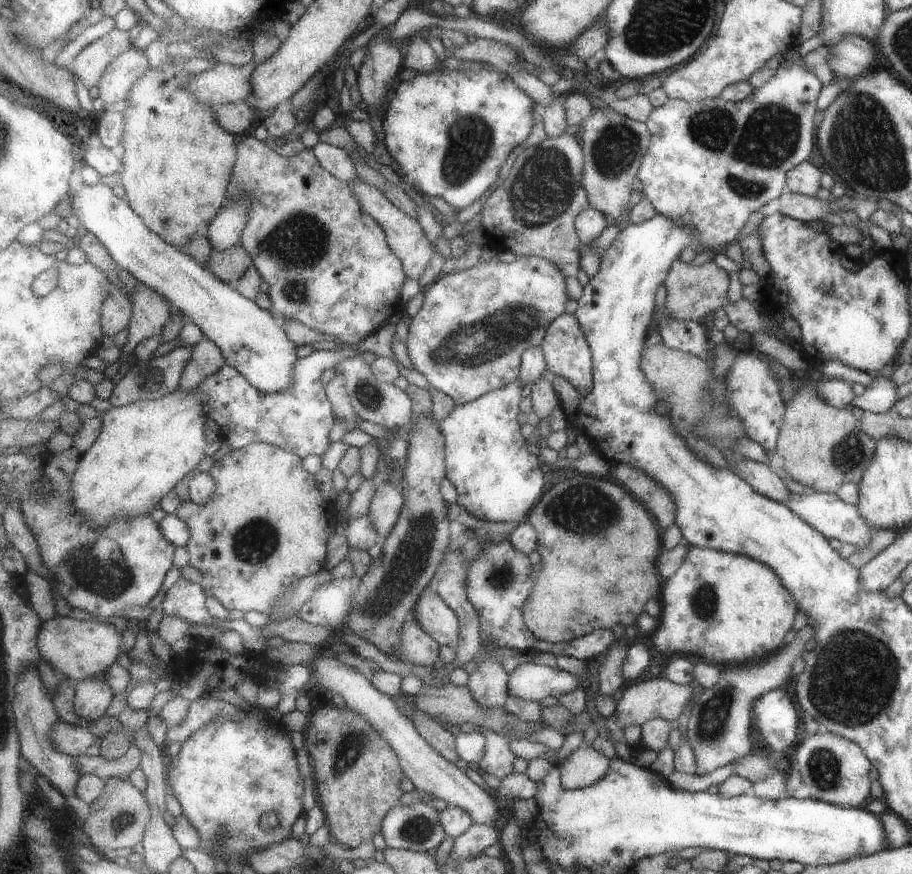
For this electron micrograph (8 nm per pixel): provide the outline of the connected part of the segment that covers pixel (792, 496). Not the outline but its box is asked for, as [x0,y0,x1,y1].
[784,491,872,549]

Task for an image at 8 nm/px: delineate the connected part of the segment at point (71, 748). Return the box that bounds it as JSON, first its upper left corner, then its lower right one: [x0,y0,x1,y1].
[50,720,95,758]

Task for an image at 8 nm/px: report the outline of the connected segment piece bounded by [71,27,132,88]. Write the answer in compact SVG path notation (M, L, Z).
M115 27L81 50L72 62L71 70L87 88L97 87L106 66L131 46L129 31Z

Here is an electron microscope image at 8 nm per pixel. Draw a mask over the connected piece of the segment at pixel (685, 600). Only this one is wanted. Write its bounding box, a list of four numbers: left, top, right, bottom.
[651,546,798,666]

